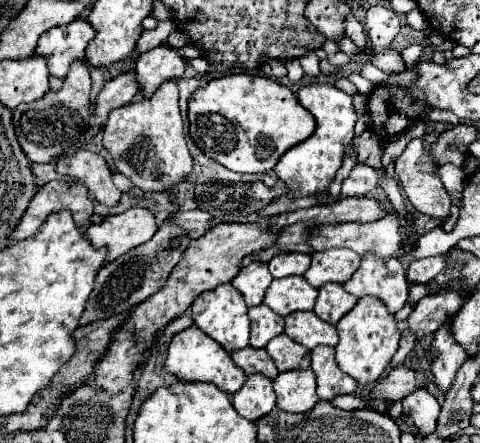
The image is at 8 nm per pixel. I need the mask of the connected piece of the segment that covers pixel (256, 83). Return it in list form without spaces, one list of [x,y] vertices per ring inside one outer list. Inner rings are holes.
[[[225,75],[207,83],[207,87],[199,87],[189,99],[189,131],[195,145],[211,159],[221,163],[223,167],[237,173],[267,173],[271,171],[279,157],[289,151],[293,145],[303,143],[315,131],[315,117],[299,103],[295,93],[261,75]]]

